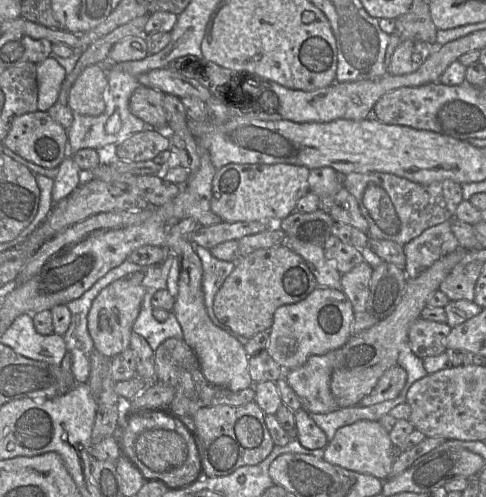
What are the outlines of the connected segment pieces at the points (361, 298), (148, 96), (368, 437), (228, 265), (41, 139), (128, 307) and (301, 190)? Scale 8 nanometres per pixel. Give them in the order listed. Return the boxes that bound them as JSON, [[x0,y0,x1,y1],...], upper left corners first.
[[341,262,372,314],[129,85,167,130],[322,420,395,480],[194,245,248,346],[1,110,68,168],[87,279,146,358],[211,164,310,225]]

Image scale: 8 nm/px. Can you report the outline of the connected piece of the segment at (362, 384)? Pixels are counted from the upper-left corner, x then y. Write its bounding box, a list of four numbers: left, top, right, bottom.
[330,246,468,408]

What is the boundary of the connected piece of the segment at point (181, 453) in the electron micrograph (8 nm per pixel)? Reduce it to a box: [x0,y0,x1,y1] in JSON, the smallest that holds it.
[136,430,188,472]

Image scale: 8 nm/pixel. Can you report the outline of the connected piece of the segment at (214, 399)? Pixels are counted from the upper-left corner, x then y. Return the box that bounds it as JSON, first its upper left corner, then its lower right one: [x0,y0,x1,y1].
[155,338,255,417]

